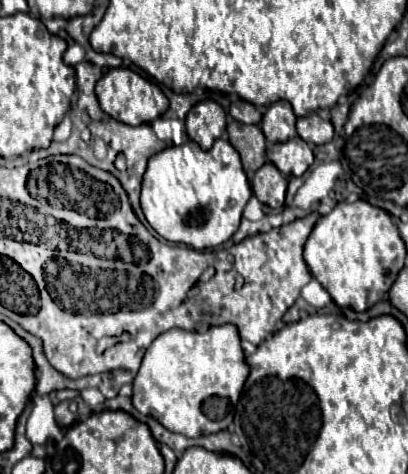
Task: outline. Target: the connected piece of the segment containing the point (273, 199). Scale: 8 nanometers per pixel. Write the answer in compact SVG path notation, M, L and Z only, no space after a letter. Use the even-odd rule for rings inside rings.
M265 163L251 179L251 187L255 197L273 207L281 209L285 203L285 191L287 191L287 179L279 173L279 169L271 163Z

